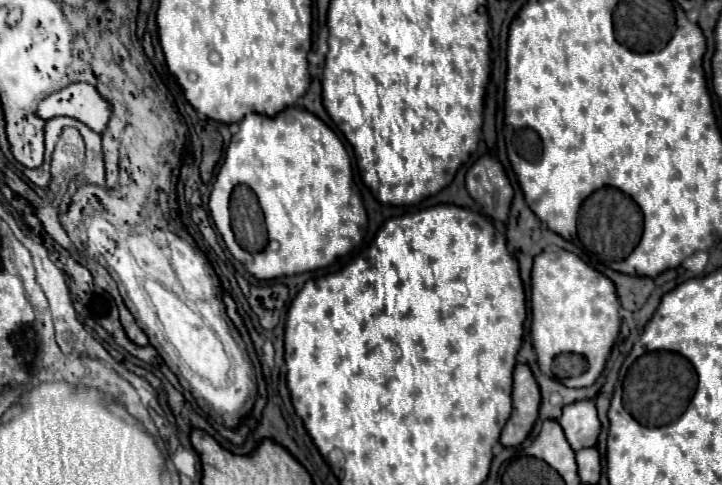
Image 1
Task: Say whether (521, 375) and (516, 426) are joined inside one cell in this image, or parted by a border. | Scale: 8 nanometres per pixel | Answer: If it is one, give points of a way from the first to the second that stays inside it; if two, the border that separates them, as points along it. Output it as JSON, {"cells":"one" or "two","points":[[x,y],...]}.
{"cells":"one","points":[[517,401]]}

